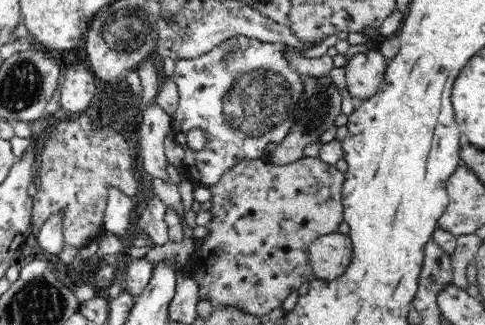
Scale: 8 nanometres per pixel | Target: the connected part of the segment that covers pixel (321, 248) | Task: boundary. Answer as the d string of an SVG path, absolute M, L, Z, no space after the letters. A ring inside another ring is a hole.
M334 232L321 235L309 245L313 278L326 281L342 276L351 263L353 243L348 235Z

